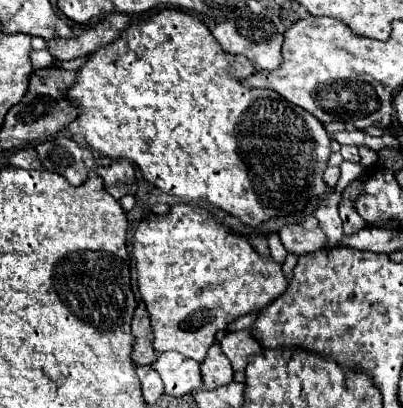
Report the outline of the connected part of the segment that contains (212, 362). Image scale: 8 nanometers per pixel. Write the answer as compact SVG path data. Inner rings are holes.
M220 331L216 335L216 341L212 343L206 359L202 361L204 389L216 389L216 387L222 387L222 385L228 385L230 381L234 381L234 369L220 347L220 341L224 339L224 335L226 335L226 331Z

